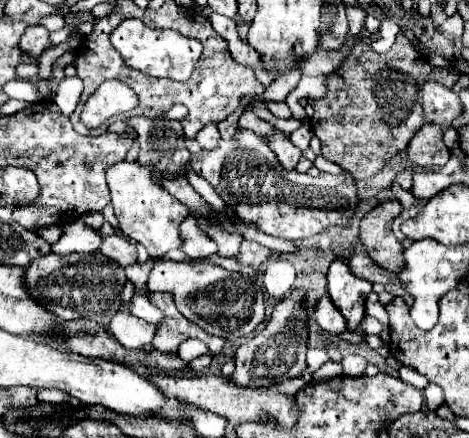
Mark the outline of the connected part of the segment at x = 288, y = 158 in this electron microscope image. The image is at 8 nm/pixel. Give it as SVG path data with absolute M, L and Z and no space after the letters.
M277 134L277 136L271 140L269 148L275 152L279 164L281 164L285 170L293 170L293 168L297 166L299 158L301 158L301 150L299 150L287 136L283 136L283 134Z

